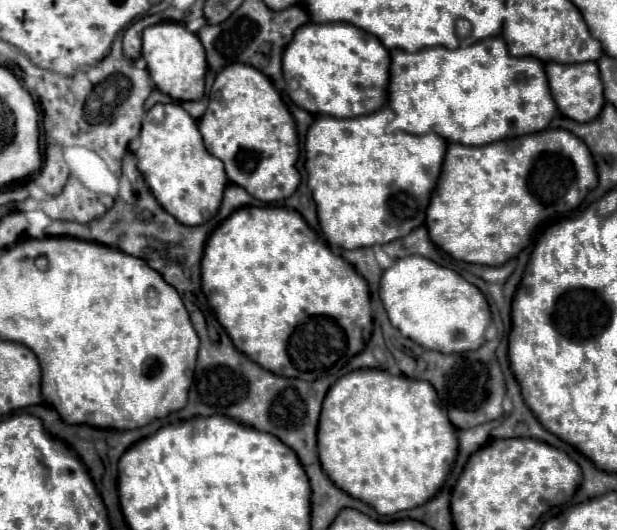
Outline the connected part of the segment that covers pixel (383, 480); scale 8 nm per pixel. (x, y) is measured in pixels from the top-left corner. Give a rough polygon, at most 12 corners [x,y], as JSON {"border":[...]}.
{"border":[[354,370],[328,390],[318,456],[396,514],[458,454],[426,380]]}

